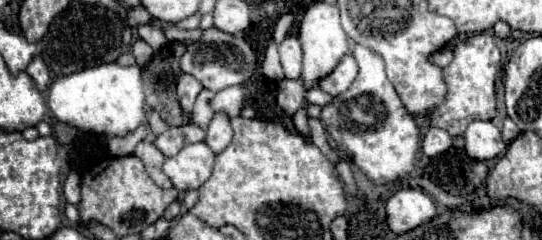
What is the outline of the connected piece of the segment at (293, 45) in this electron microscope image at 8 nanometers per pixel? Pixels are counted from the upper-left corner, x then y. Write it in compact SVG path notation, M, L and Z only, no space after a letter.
M288 36L280 46L280 62L286 78L300 78L302 74L302 46L296 36Z

